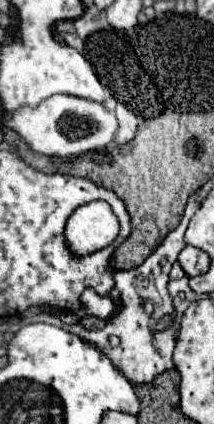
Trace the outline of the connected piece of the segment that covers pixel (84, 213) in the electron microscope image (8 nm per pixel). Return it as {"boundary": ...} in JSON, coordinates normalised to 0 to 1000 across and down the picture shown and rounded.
{"boundary":[[[500,474],[369,483],[304,526],[304,568],[350,606],[397,606],[519,578],[547,550],[556,521]]]}

